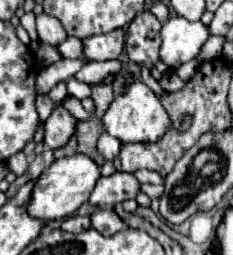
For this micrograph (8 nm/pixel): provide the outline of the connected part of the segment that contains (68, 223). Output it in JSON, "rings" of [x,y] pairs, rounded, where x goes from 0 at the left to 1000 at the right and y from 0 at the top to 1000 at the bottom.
{"rings":[[[300,847],[300,855],[283,855],[283,863],[266,871],[258,894],[283,902],[283,910],[335,918],[335,910],[361,910],[361,902],[386,894],[386,855],[378,855],[378,847]]]}

